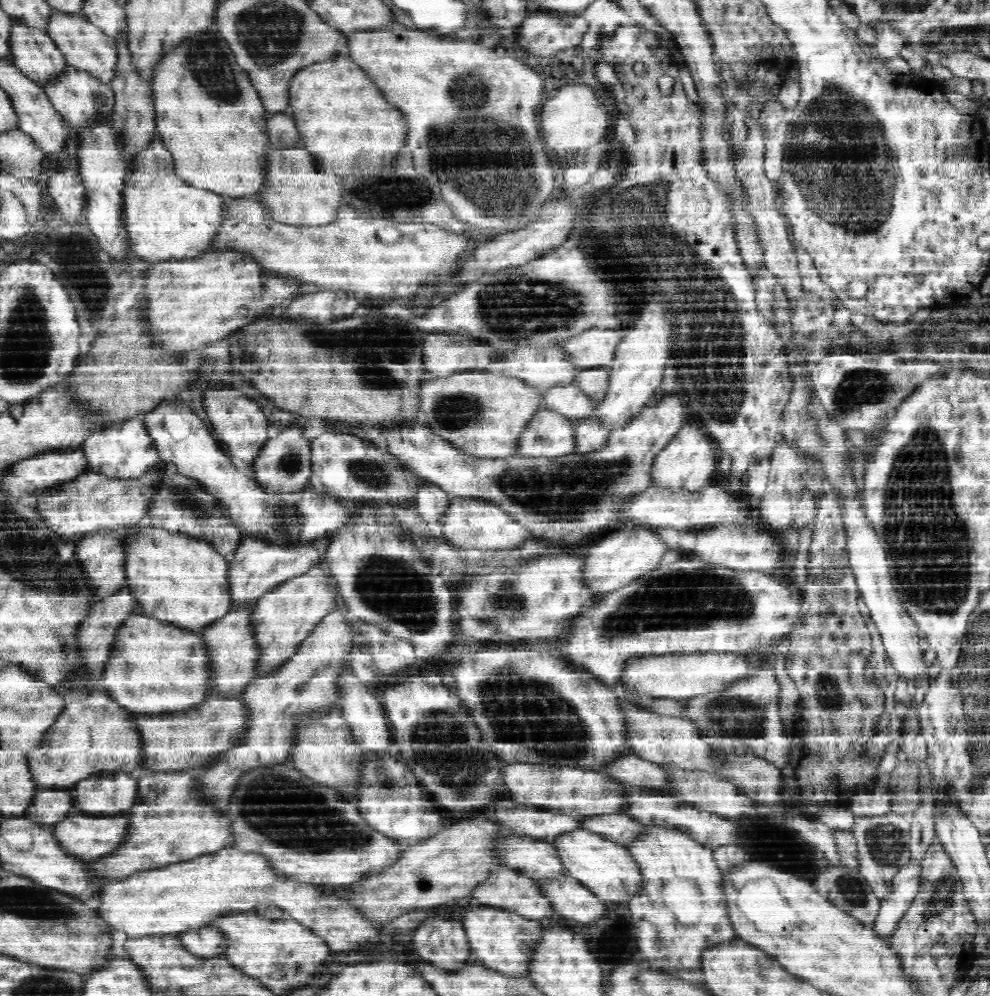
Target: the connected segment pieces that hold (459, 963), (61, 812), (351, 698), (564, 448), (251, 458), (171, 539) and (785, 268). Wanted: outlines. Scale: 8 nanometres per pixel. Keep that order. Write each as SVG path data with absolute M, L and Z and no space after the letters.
M430 918L418 926L412 936L414 948L438 970L460 972L474 964L474 952L470 948L470 938L462 922Z
M73 786L40 789L26 818L34 818L38 823L54 826L72 812L76 800Z
M352 672L344 675L342 682L344 695L340 702L344 704L344 716L353 730L353 739L362 748L368 748L368 754L372 754L374 750L378 758L388 756L393 730L386 722L386 712L382 704L368 696L368 688L374 686L361 683Z
M550 405L543 406L524 432L520 455L560 456L574 453L579 446L578 428L582 420L564 415Z
M216 390L206 396L206 406L208 406L208 418L214 426L214 434L224 442L222 446L232 457L240 458L238 462L246 462L246 466L254 466L256 458L260 456L262 448L268 442L269 422L266 416L260 412L260 408L244 398L238 392L232 390Z
M164 527L146 528L132 538L128 548L128 582L136 588L140 596L144 614L150 618L158 618L170 625L192 628L201 631L210 626L214 620L220 620L222 614L226 616L235 604L235 596L231 588L231 561L218 552L212 543L204 539L196 539L181 533L166 530Z
M746 119L748 123L748 138L742 142L736 152L736 169L738 169L738 177L744 180L744 187L748 191L750 197L749 209L756 217L756 223L760 227L760 237L762 243L766 247L766 263L768 270L772 272L780 282L780 288L784 288L784 294L790 302L790 310L796 312L796 308L800 306L800 300L804 298L804 290L802 290L802 278L800 277L800 266L798 266L798 256L794 251L792 237L790 236L790 228L787 221L778 208L779 190L777 185L766 176L763 169L763 156L765 153L765 134L766 130L760 123L755 120Z

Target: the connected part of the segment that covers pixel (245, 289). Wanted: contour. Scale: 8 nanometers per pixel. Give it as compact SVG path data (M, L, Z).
M216 247L200 257L191 259L174 259L153 264L152 270L146 278L150 284L148 300L150 300L150 316L153 328L156 326L157 342L176 350L190 350L200 348L206 342L216 342L220 336L230 336L234 330L254 324L258 318L268 314L272 308L282 306L306 292L308 284L300 278L282 276L264 268L256 259L256 254L247 249L236 247Z

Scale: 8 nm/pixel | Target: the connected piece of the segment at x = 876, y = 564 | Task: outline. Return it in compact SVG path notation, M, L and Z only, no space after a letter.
M846 494L846 508L850 506L850 510L844 514L846 516L844 519L848 524L846 526L848 527L848 555L850 555L850 563L854 569L857 586L864 592L870 614L876 616L876 620L878 620L878 630L882 634L886 654L892 660L898 676L902 676L906 682L914 684L916 688L922 688L928 692L930 684L932 684L932 676L930 676L928 664L924 660L924 650L920 648L918 628L916 628L914 620L906 614L906 610L902 608L902 604L894 592L884 549L877 543L877 536L872 534L872 527L866 526L868 520L864 516L864 512L858 510L860 502L856 502L858 498L854 498L854 496L857 494Z

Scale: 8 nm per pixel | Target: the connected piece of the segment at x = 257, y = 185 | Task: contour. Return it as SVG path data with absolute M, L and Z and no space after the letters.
M216 26L210 27L210 32L204 36L196 36L196 40L188 40L182 44L176 52L172 52L167 56L164 63L156 68L156 74L152 78L151 89L153 96L153 105L156 113L156 128L158 137L168 146L168 150L173 154L175 162L175 173L182 181L192 185L194 188L206 189L219 195L227 194L233 199L260 199L267 190L268 185L268 150L272 147L270 137L268 137L268 123L270 115L258 89L254 87L254 83L250 80L249 74L237 63L232 50L228 48L227 42L222 40L222 35L218 32Z

